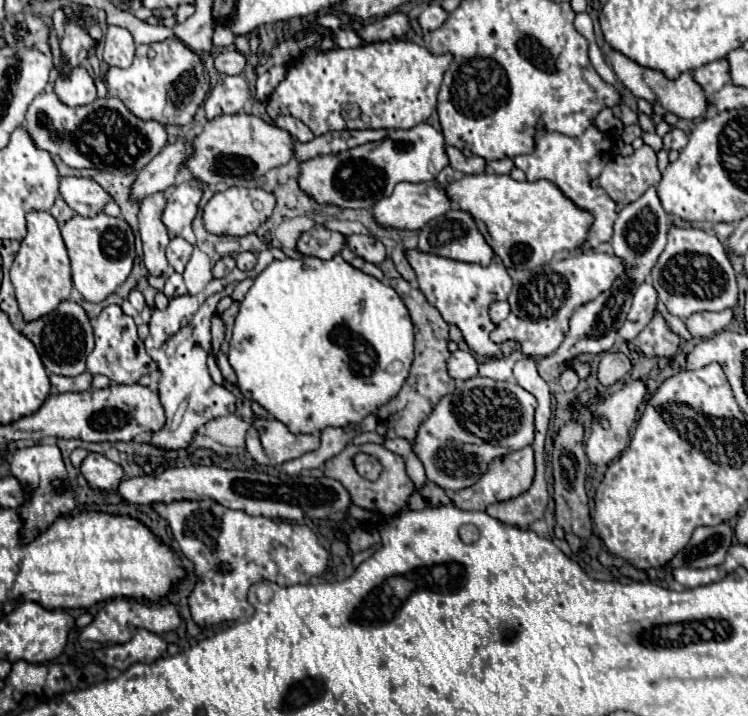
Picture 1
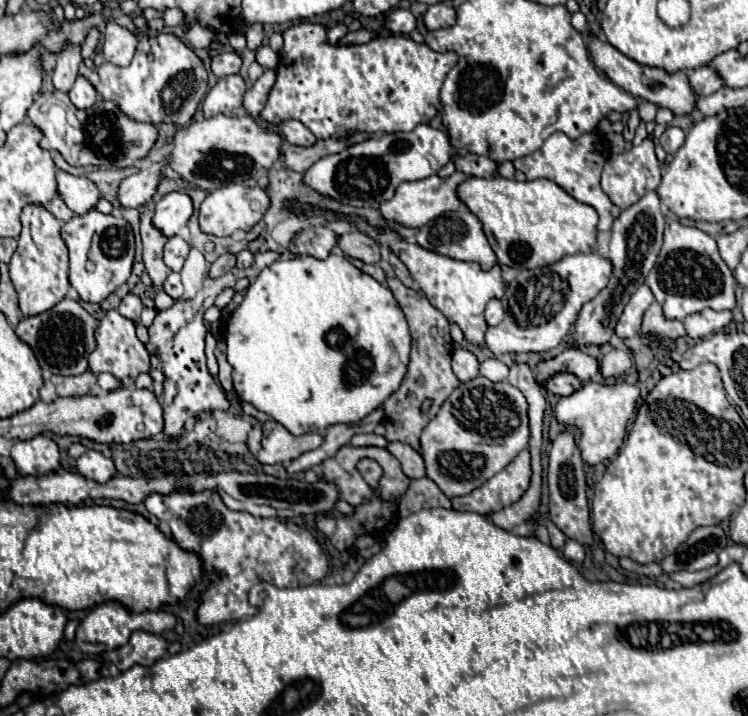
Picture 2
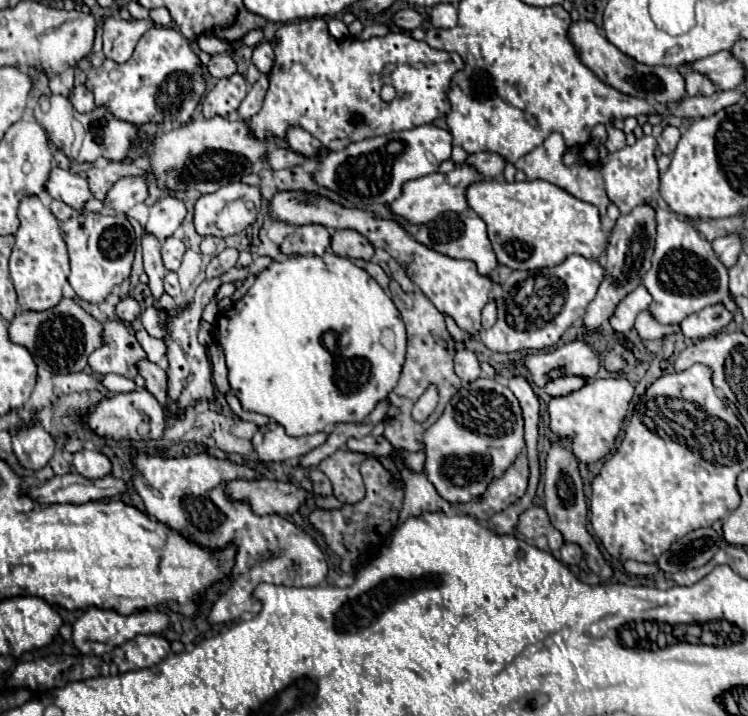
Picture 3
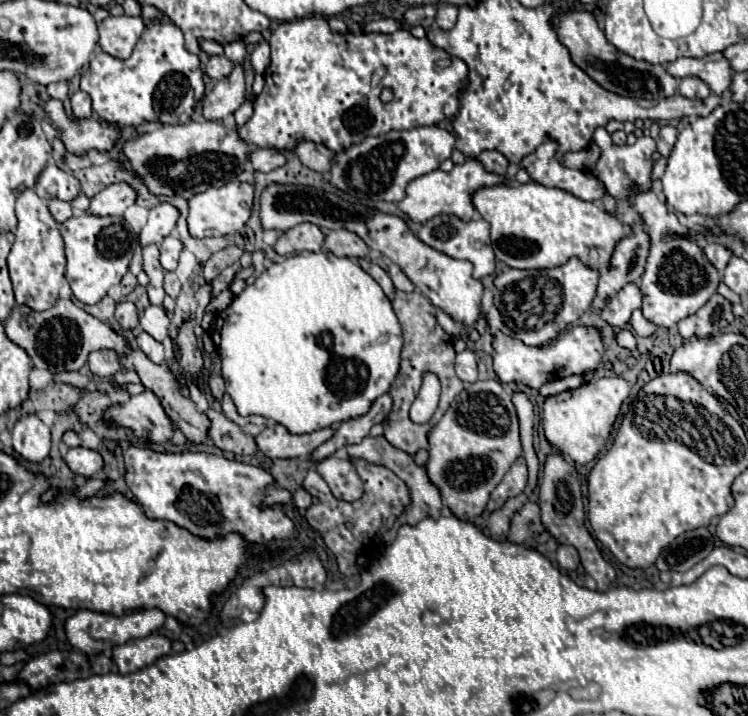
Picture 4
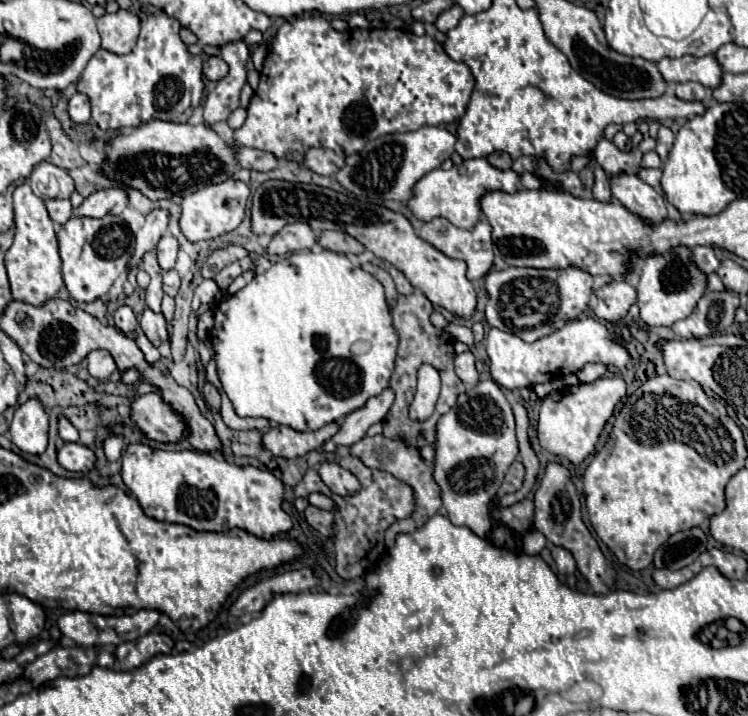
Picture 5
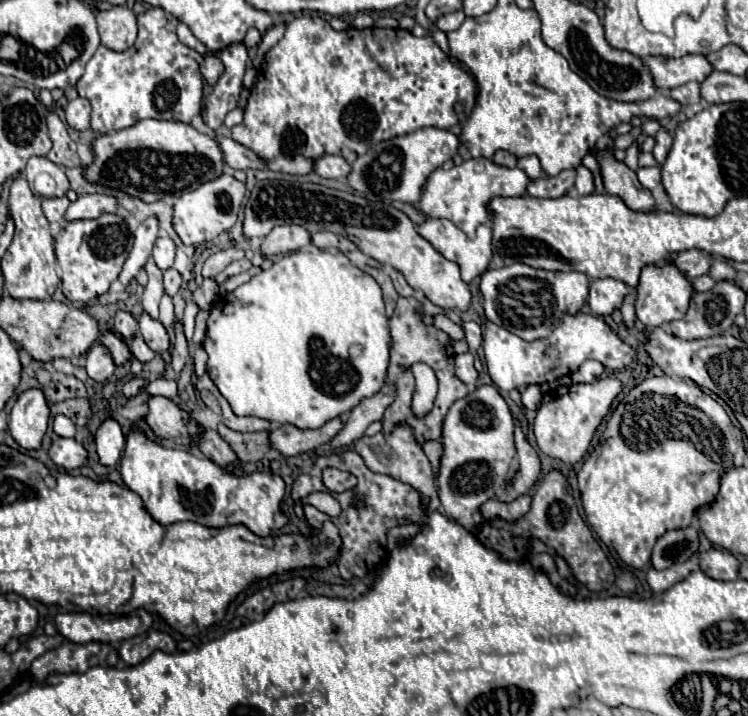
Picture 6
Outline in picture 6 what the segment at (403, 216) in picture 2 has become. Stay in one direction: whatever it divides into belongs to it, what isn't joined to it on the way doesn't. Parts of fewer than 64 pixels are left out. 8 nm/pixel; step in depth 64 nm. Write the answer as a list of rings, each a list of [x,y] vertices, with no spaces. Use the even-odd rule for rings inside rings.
[[[472,158],[460,166],[454,166],[452,170],[436,168],[428,176],[422,188],[422,198],[414,204],[414,208],[418,208],[428,218],[452,220],[462,232],[472,236],[480,224],[490,220],[490,212],[486,208],[488,200],[494,196],[522,196],[526,194],[528,180],[530,178],[520,168],[504,168],[488,158]]]

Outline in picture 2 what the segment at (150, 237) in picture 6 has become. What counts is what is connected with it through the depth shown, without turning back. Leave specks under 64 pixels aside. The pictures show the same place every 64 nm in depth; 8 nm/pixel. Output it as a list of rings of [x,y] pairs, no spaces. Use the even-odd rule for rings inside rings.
[[[170,192],[156,204],[156,214],[152,222],[158,230],[162,230],[162,234],[170,238],[170,236],[176,236],[182,226],[188,224],[192,212],[194,212],[194,206],[192,206],[190,194]]]

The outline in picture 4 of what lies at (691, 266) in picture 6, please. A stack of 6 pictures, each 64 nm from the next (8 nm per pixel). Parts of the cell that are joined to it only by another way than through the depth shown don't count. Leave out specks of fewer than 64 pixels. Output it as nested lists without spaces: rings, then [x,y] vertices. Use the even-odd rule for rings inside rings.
[[[706,244],[704,254],[718,270],[724,270],[726,264],[730,262],[730,258],[732,258],[732,250],[724,244]]]

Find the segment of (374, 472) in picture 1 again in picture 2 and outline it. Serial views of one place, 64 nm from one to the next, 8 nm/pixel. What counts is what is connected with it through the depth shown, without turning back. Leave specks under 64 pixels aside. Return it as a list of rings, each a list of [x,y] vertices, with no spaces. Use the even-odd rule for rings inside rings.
[[[368,458],[360,460],[360,464],[358,464],[358,472],[360,472],[360,474],[366,478],[366,482],[368,482],[370,486],[374,486],[374,488],[376,488],[376,484],[378,484],[380,476],[382,476],[382,468],[380,468],[380,464],[378,464],[376,460],[368,460]]]

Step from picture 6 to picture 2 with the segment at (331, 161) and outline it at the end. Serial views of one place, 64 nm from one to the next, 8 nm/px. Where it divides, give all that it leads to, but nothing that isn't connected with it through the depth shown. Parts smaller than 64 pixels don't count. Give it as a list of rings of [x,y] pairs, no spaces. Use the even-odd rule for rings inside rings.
[[[284,120],[280,124],[280,132],[284,134],[284,138],[290,144],[298,144],[298,146],[312,146],[316,142],[314,134],[300,122],[300,120]]]

